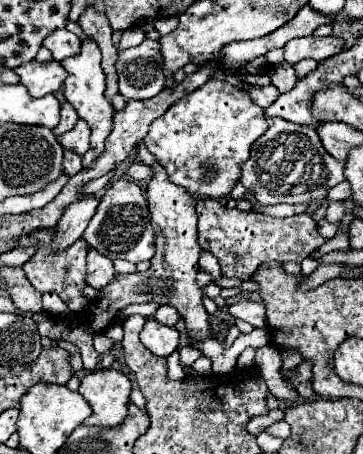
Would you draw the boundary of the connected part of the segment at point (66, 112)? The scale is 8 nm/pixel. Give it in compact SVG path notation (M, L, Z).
M64 101L64 103L60 105L60 123L58 123L58 127L54 129L54 133L56 133L56 135L66 133L66 131L70 131L76 123L78 123L78 113L74 111L74 107L72 107L68 101Z

